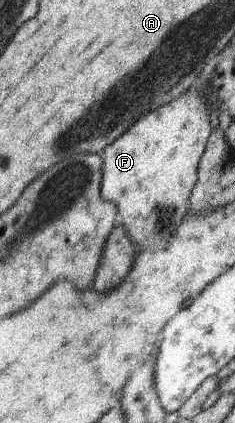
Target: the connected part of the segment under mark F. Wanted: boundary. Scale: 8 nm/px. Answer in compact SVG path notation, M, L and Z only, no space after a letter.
M196 85L199 93L197 95L192 95L190 92L184 93L180 95L180 97L176 97L174 101L170 101L168 105L162 105L158 111L154 109L152 113L148 113L146 117L142 117L142 119L138 119L120 139L116 139L106 151L104 151L104 167L102 167L102 179L101 179L101 195L104 201L108 201L108 203L112 203L118 211L118 223L122 225L124 231L126 231L126 235L129 237L132 245L135 247L135 251L137 253L154 253L154 251L158 251L160 247L164 247L166 245L166 241L170 241L172 237L174 237L174 233L179 230L179 227L182 225L182 221L184 221L184 217L186 217L186 213L189 213L189 205L190 205L190 197L192 193L192 189L194 189L194 185L196 185L198 181L198 167L200 163L200 159L204 154L208 139L210 135L213 133L210 123L209 123L209 113L210 110L207 109L207 105L205 104L205 99L202 97L201 90L199 88L200 85Z

